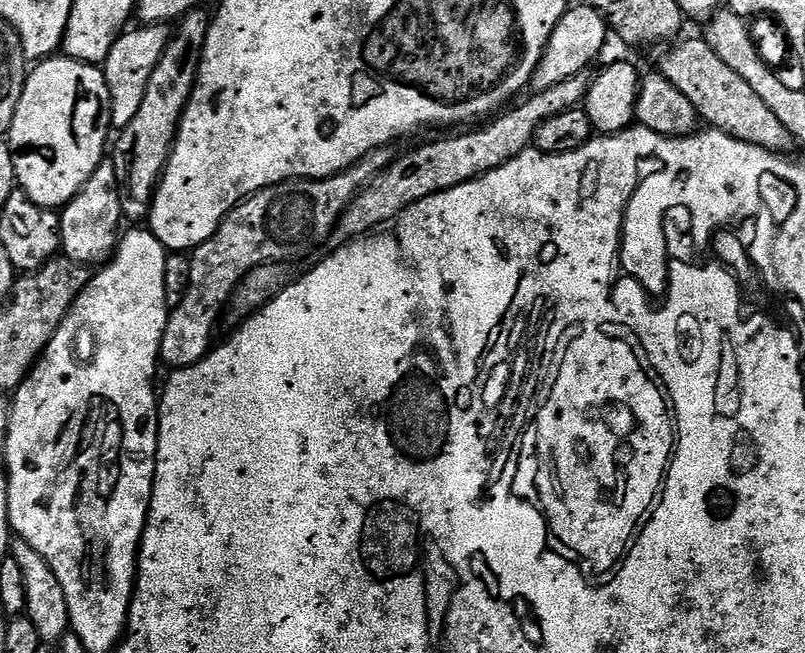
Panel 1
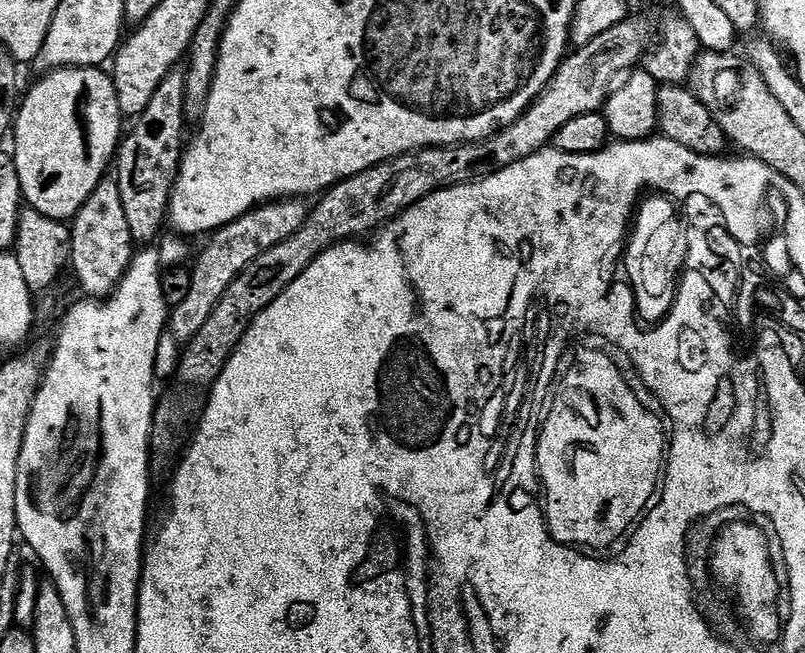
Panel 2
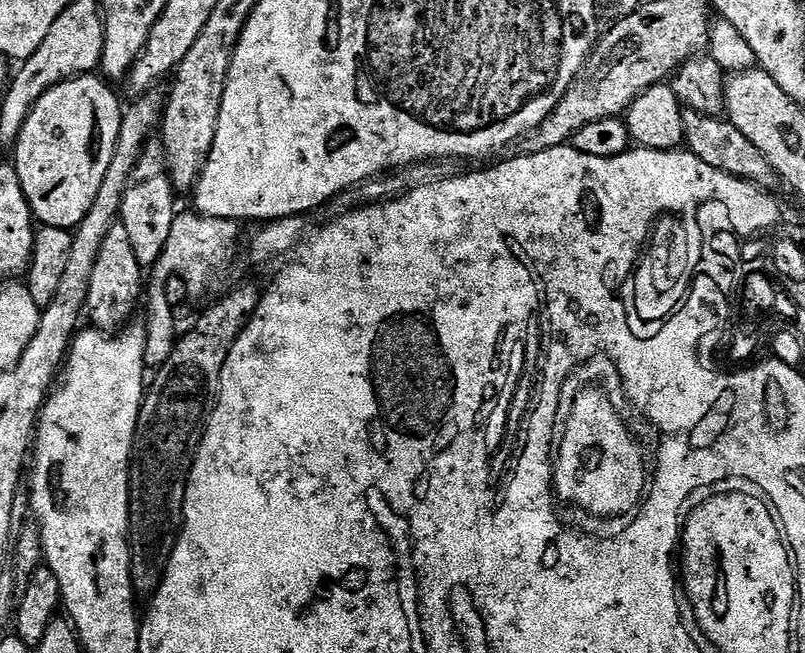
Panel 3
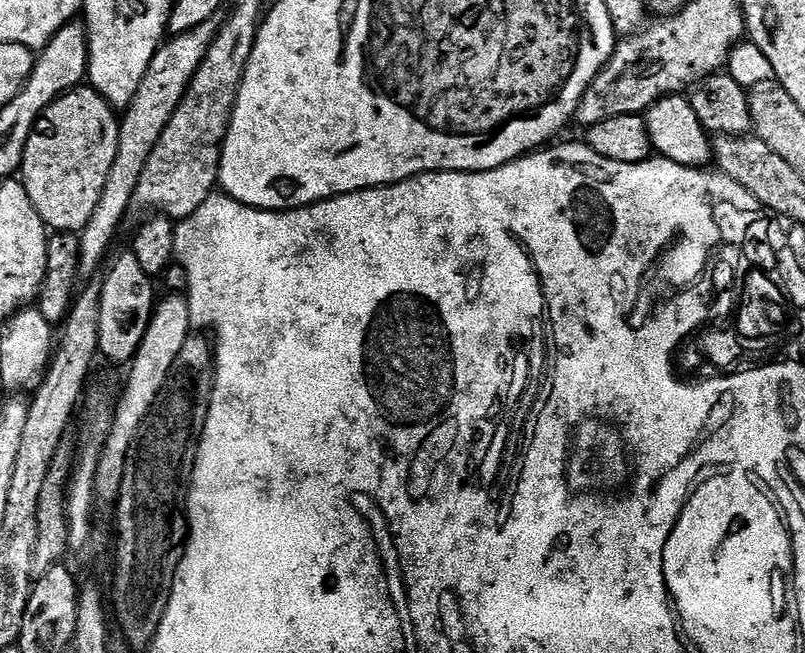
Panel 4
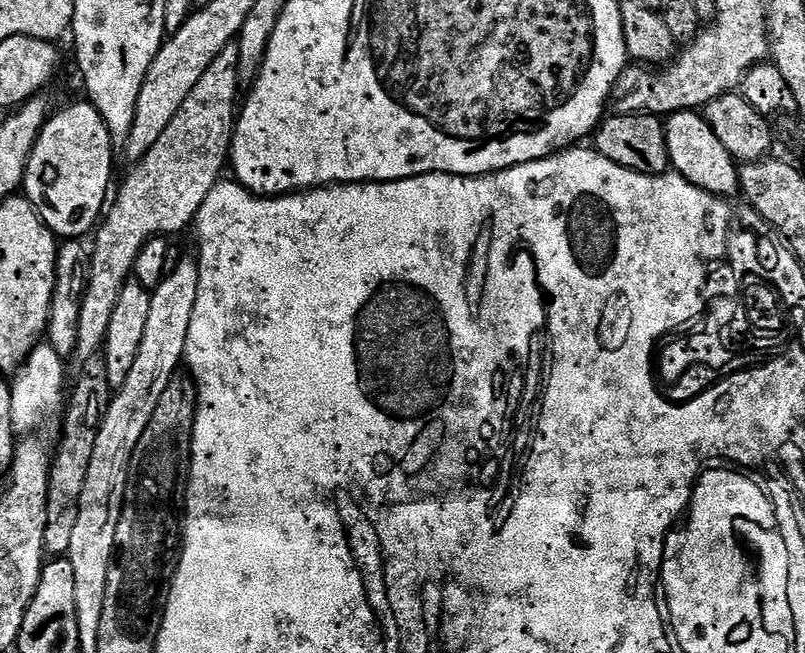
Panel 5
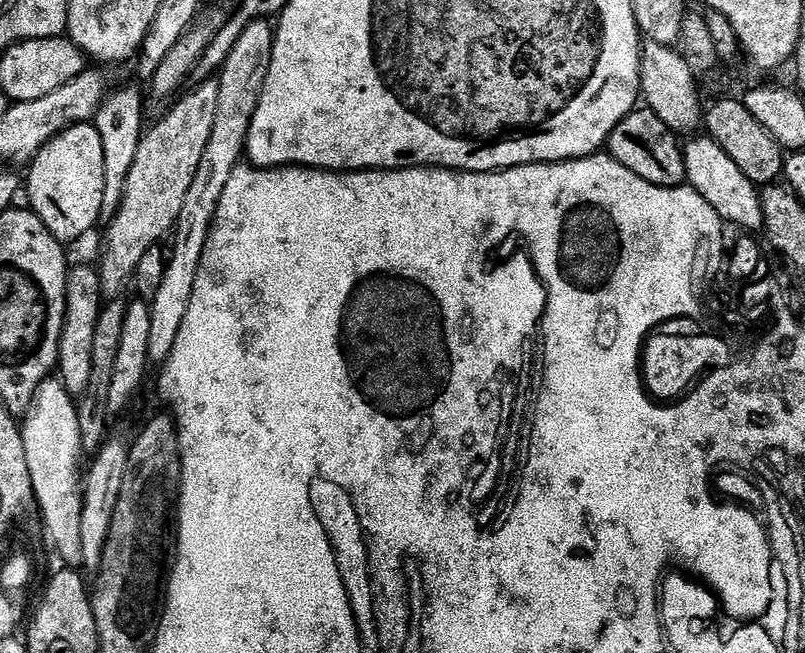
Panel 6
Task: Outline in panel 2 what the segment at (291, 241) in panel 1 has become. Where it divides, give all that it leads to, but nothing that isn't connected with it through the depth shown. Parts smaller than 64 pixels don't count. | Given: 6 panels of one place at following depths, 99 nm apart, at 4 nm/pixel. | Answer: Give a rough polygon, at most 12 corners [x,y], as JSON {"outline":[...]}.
{"outline":[[269,200],[211,233],[167,331],[187,342],[254,258],[308,221]]}

